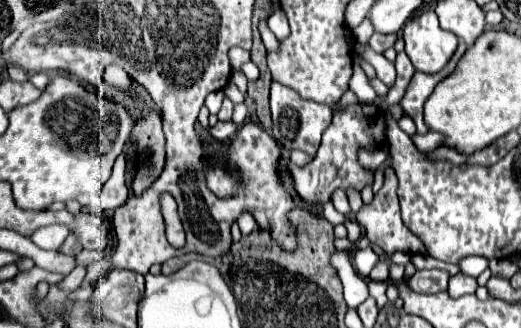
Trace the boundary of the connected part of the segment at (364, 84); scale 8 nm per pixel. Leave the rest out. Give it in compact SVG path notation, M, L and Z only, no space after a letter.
M354 65L354 75L350 79L350 89L354 91L360 103L373 103L377 94L369 83L368 77L360 69L360 65Z

